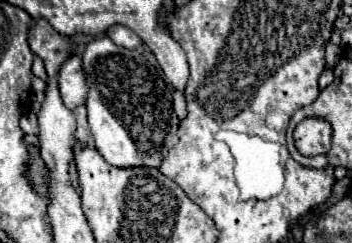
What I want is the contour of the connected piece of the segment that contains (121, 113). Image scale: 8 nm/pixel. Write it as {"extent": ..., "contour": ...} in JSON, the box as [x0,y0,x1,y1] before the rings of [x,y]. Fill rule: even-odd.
{"extent":[81,37,179,167],"contour":[[[109,37],[93,39],[81,53],[81,65],[89,87],[85,101],[89,129],[103,159],[115,167],[159,167],[179,139],[173,95],[159,71],[141,51],[117,47]]]}

